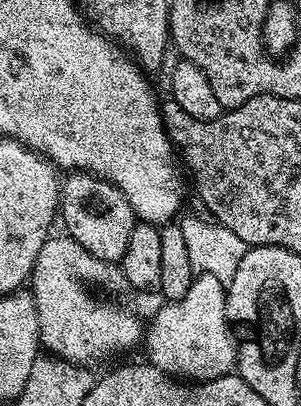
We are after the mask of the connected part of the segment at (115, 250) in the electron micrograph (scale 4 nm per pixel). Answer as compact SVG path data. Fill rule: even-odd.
M72 171L62 181L62 200L58 213L64 217L67 236L74 238L90 255L100 261L119 263L126 255L126 246L130 243L130 231L138 224L136 213L130 207L126 195L118 191L111 181L104 181L93 173Z

